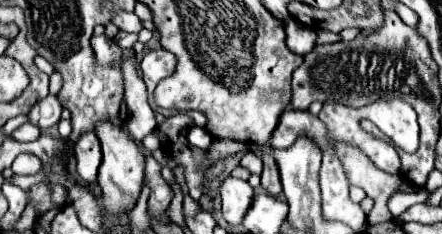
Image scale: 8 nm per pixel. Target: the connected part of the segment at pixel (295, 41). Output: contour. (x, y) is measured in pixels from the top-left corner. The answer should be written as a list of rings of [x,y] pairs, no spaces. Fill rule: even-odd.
[[[290,18],[286,20],[286,44],[290,50],[296,50],[296,54],[304,56],[316,46],[316,30]]]

